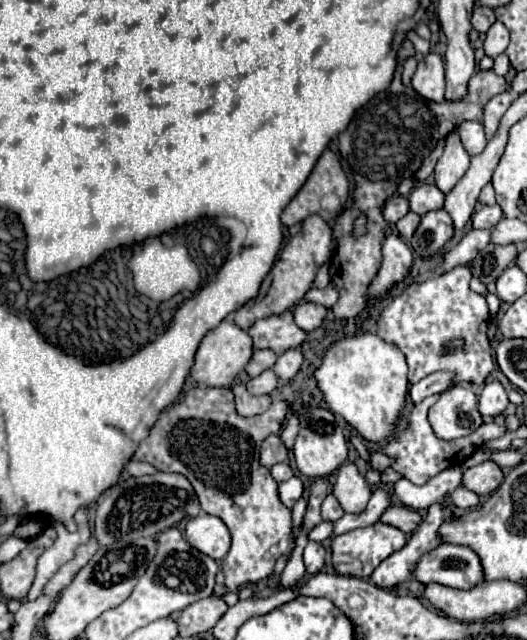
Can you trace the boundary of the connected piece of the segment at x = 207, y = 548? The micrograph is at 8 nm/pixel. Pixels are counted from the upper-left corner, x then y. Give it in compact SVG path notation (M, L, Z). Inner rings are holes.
M199 514L189 518L185 526L185 540L199 552L211 556L213 560L223 560L231 546L231 534L223 520L211 514Z

